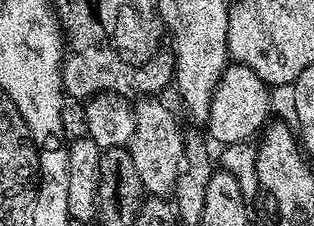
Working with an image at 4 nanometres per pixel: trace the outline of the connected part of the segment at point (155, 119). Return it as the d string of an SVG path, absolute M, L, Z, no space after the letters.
M143 97L134 106L136 129L128 144L128 151L133 157L133 165L140 174L143 190L151 197L167 197L172 194L179 176L180 165L184 155L184 128L181 129L176 115L161 101L159 97Z

